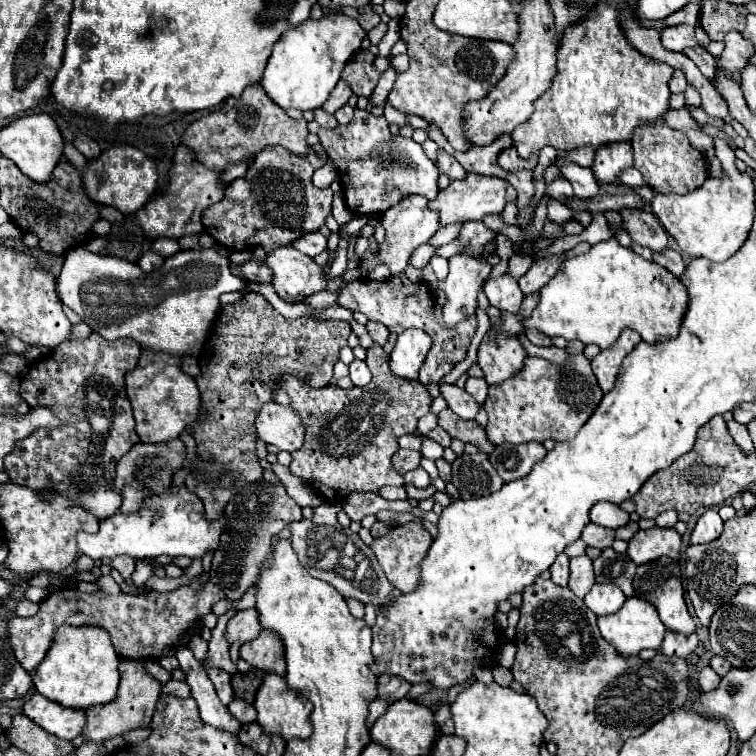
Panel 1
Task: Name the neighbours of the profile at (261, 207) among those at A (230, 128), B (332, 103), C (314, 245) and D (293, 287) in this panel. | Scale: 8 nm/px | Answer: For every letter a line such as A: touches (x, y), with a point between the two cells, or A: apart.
A: touches (283, 147)
B: apart
C: touches (304, 235)
D: touches (278, 247)

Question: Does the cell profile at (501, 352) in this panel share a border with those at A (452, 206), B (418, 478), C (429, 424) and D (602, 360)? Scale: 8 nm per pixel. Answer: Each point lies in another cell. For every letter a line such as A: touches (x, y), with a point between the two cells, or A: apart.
A: apart
B: apart
C: apart
D: apart

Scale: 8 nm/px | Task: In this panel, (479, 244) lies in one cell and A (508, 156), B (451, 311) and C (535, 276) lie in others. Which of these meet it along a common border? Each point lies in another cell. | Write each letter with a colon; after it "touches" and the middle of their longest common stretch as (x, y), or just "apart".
A: apart
B: touches (472, 255)
C: apart

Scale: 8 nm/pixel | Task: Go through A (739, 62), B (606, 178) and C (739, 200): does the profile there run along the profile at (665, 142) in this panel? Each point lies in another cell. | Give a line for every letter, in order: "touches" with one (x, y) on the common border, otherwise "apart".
A: apart
B: touches (632, 153)
C: touches (683, 193)

